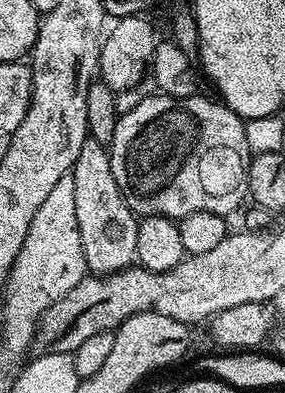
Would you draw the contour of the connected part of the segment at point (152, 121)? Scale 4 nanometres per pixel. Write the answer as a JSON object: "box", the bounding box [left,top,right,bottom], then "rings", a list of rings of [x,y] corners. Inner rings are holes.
{"box":[108,93,252,221],"rings":[[[155,93],[143,98],[131,112],[119,115],[116,133],[108,144],[112,177],[116,177],[116,185],[120,185],[120,193],[135,216],[163,215],[166,219],[177,221],[192,213],[216,213],[217,215],[229,216],[230,211],[236,210],[238,206],[240,206],[239,208],[243,206],[242,198],[245,200],[248,195],[246,182],[248,181],[248,169],[250,168],[250,156],[252,154],[248,137],[245,135],[246,124],[225,103],[221,101],[213,103],[212,100],[205,99],[202,95],[202,93],[197,93],[187,99],[177,99],[166,94]]]}

